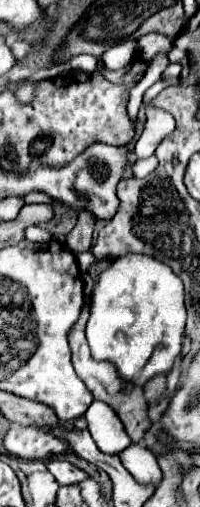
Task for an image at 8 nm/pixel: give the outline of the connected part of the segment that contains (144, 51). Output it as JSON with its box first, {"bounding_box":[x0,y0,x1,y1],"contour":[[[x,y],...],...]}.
{"bounding_box":[139,33,173,61],"contour":[[[147,33],[145,37],[139,39],[139,57],[143,61],[151,61],[159,53],[169,53],[173,47],[173,39],[161,33]]]}

